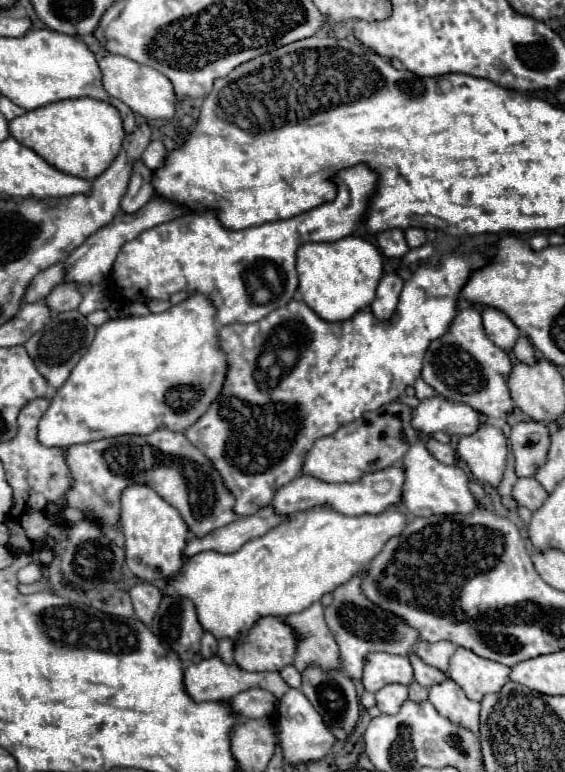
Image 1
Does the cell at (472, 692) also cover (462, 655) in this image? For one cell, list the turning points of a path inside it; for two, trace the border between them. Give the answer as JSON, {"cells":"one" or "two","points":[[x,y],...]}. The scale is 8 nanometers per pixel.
{"cells":"one","points":[[470,674]]}

